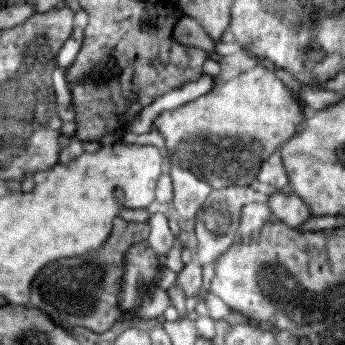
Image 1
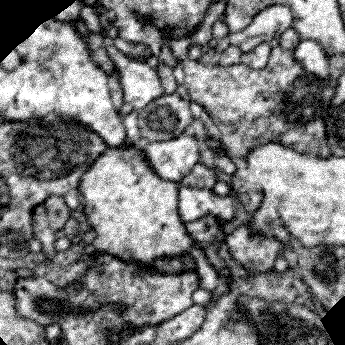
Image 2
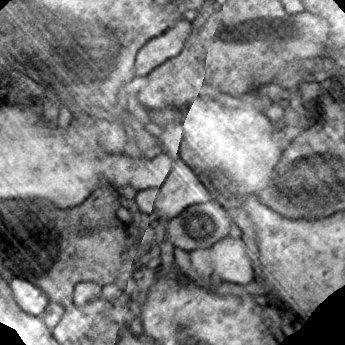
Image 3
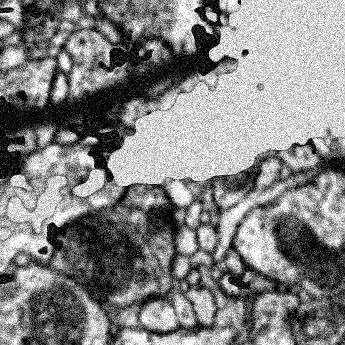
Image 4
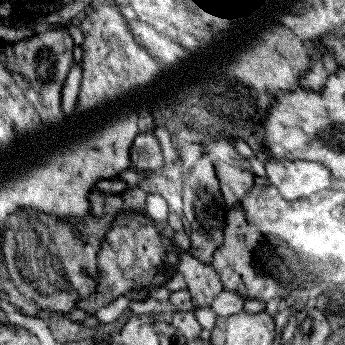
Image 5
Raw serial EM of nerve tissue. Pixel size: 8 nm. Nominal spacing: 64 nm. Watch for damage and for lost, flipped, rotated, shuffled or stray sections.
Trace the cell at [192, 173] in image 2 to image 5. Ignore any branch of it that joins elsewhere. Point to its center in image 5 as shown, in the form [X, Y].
[146, 154]

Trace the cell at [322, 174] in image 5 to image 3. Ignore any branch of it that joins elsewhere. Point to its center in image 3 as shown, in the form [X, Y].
[230, 262]

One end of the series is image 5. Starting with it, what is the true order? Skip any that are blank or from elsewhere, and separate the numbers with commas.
5, 1, 4, 3, 2

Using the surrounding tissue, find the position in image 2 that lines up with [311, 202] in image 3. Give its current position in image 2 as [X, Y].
[50, 134]

